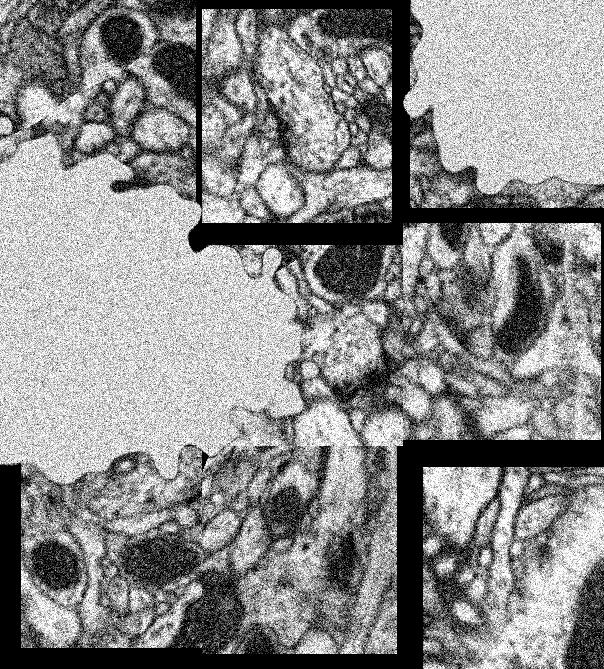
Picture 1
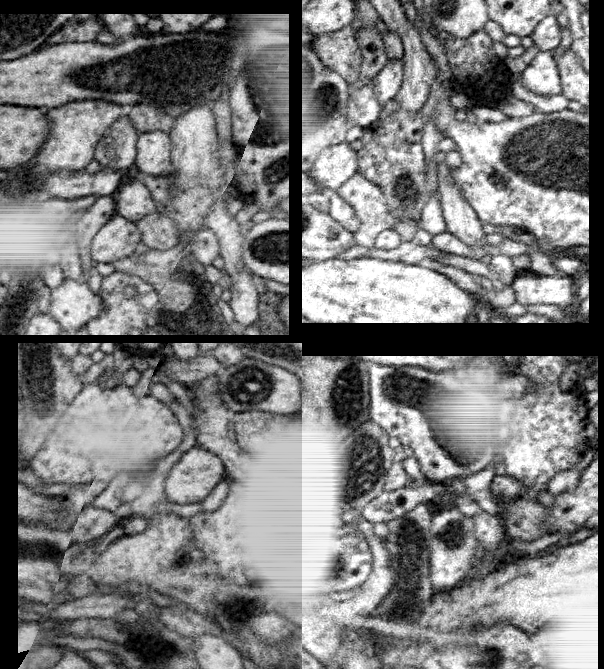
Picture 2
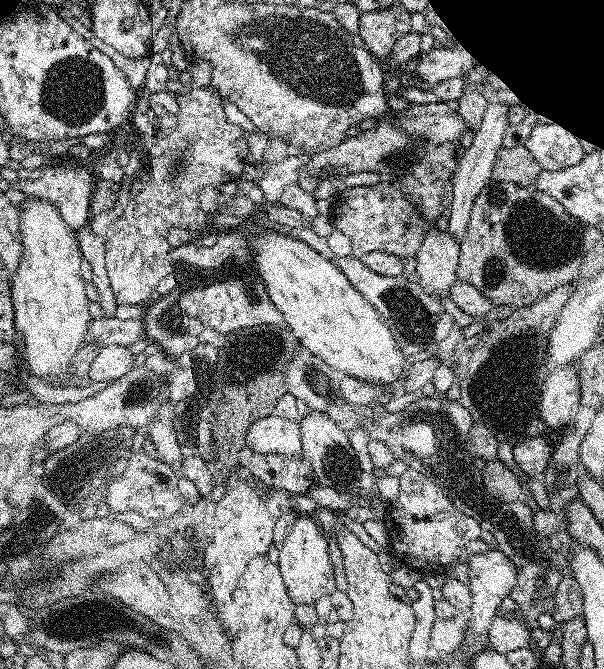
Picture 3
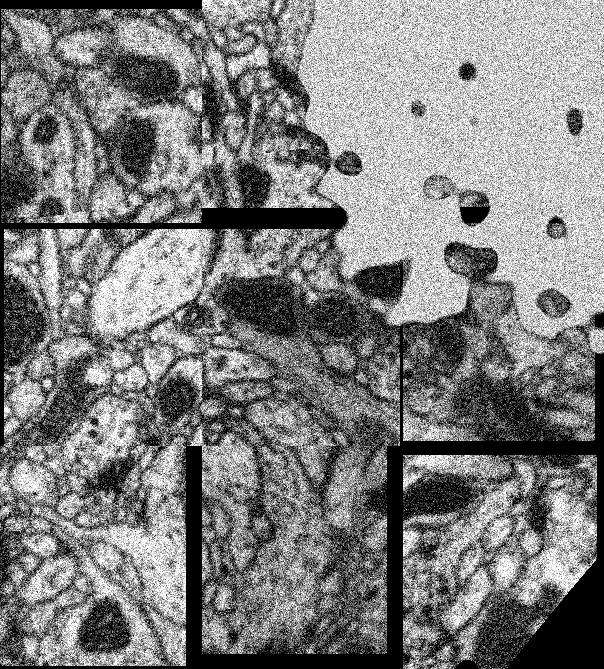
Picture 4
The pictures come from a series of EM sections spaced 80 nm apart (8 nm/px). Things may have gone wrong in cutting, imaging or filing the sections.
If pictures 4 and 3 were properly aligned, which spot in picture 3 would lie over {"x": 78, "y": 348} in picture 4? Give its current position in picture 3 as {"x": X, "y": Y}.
{"x": 435, "y": 414}

